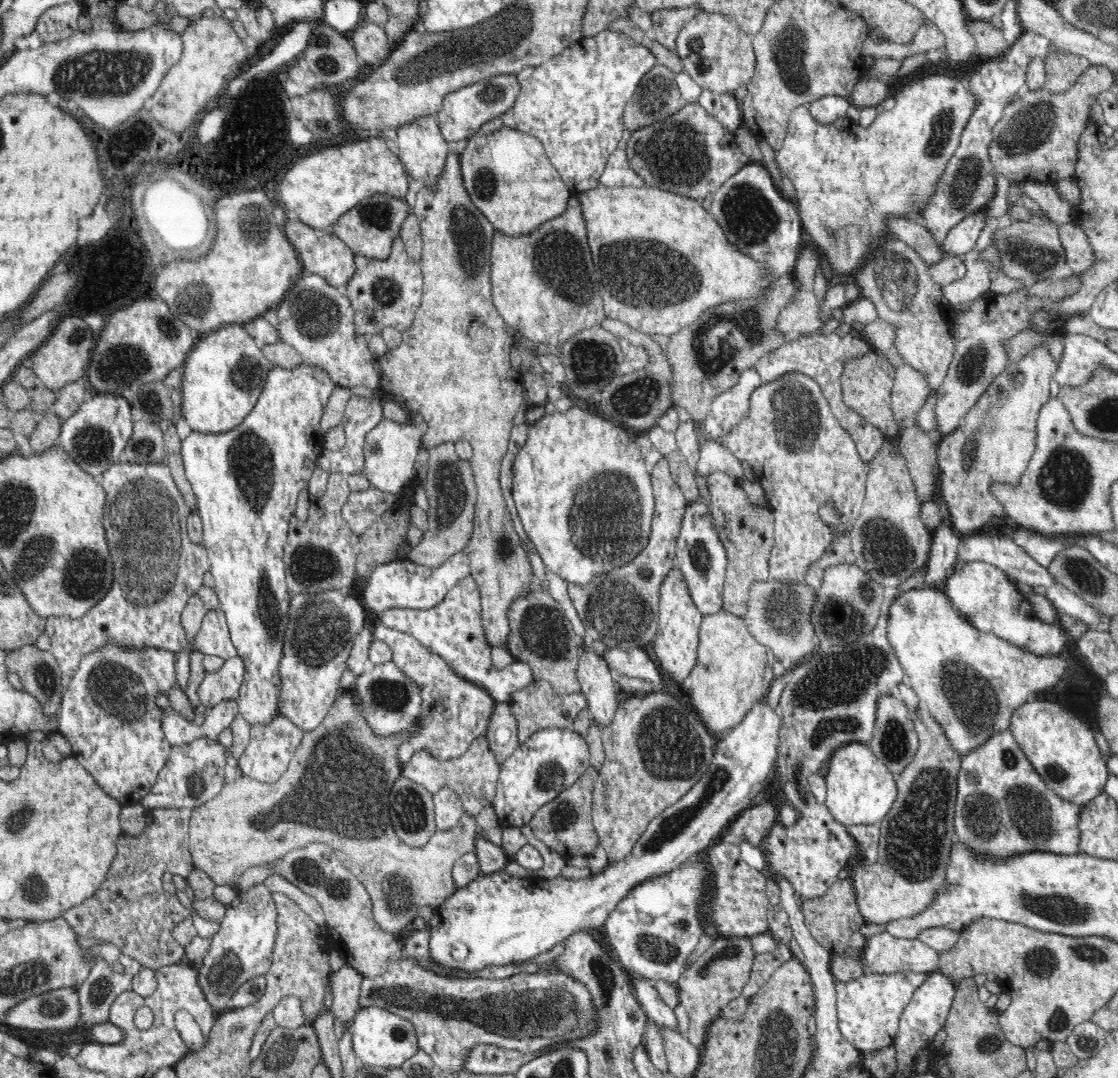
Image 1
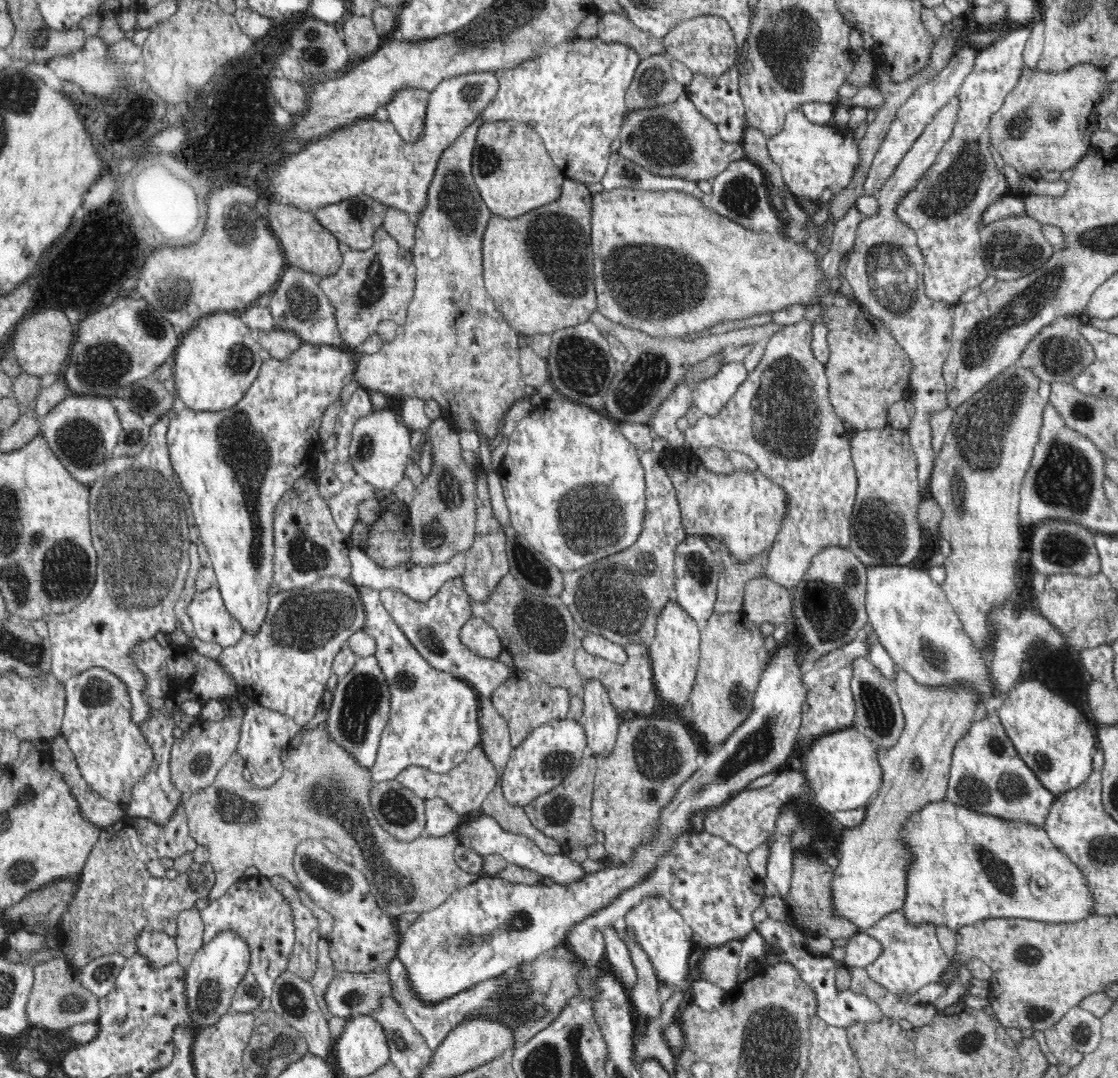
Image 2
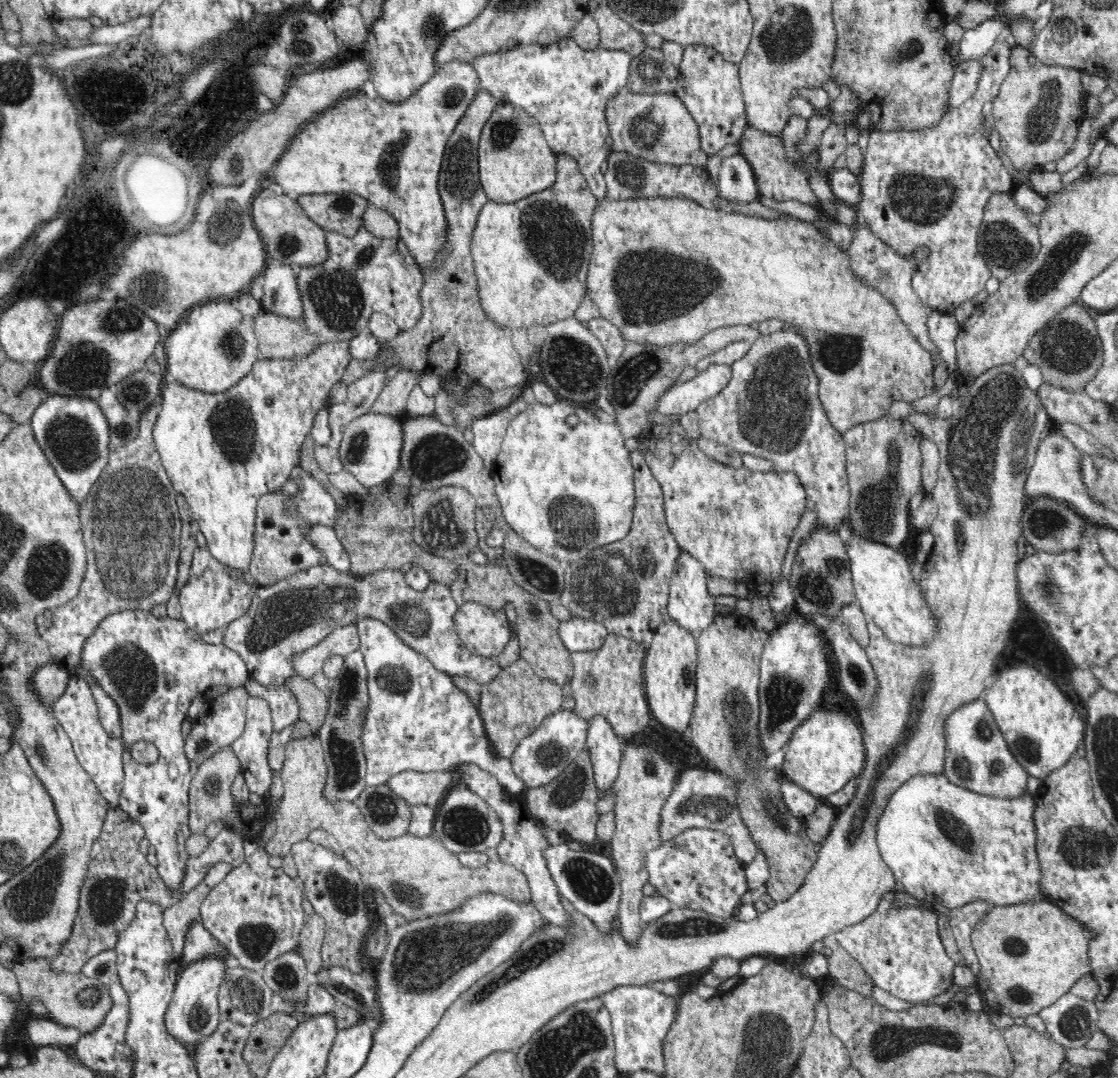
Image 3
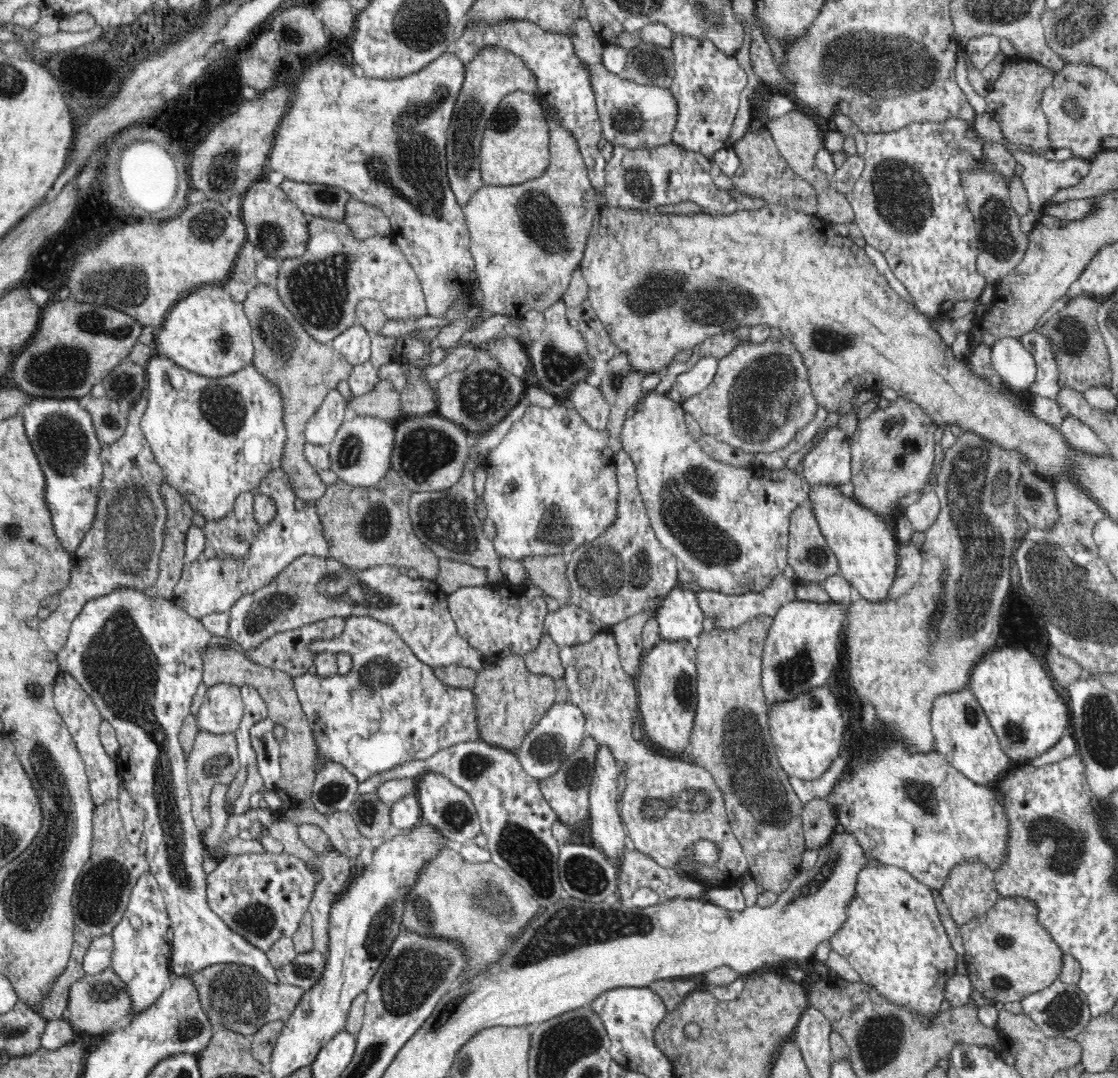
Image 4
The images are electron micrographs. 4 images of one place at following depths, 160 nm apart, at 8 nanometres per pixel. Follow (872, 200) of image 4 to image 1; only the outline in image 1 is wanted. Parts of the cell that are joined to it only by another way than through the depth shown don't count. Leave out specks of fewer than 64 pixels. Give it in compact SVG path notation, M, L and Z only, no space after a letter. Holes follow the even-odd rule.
M1023 32L1012 46L1005 48L1002 54L994 56L986 61L981 61L980 68L970 74L968 85L970 91L976 97L976 108L962 132L960 144L954 152L954 156L948 160L948 166L944 168L936 192L930 196L922 210L923 224L934 233L936 245L943 254L942 261L930 267L927 265L927 272L932 281L940 286L946 286L962 280L966 276L968 266L962 262L960 257L950 257L944 251L943 240L947 232L956 226L965 216L978 210L982 210L992 201L996 192L995 171L989 157L989 146L993 141L992 128L1002 118L1004 109L1008 106L1011 98L1022 93L1026 87L1026 72L1028 65L1034 58L1044 60L1048 54L1050 40L1045 36Z

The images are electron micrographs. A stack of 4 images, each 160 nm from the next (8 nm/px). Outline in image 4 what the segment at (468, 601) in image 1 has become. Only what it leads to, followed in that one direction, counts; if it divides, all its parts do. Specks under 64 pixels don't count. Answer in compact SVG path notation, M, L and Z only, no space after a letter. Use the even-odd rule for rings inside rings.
M304 555L290 563L272 582L252 594L243 596L232 605L228 612L229 636L232 636L234 642L240 644L240 648L250 650L278 632L294 630L303 625L318 624L324 617L338 616L346 619L348 616L368 616L392 627L414 651L416 658L427 665L435 668L452 665L480 672L488 664L484 662L484 655L477 648L470 646L457 631L448 606L447 595L436 581L421 577L413 579L408 574L401 574L398 566L395 565L375 566L358 571L346 567L336 559Z

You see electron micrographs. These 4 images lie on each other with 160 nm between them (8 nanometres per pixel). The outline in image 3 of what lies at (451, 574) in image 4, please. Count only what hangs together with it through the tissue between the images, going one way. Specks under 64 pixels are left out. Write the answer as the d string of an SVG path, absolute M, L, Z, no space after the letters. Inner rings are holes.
M471 561L460 562L458 563L458 576L449 587L458 606L466 602L477 602L496 611L509 611L510 620L515 623L517 629L521 658L534 669L540 678L557 682L559 685L570 682L573 674L571 652L560 639L560 633L558 633L560 621L556 616L552 616L548 601L521 589L512 580L506 568L498 567L494 563L478 565Z

